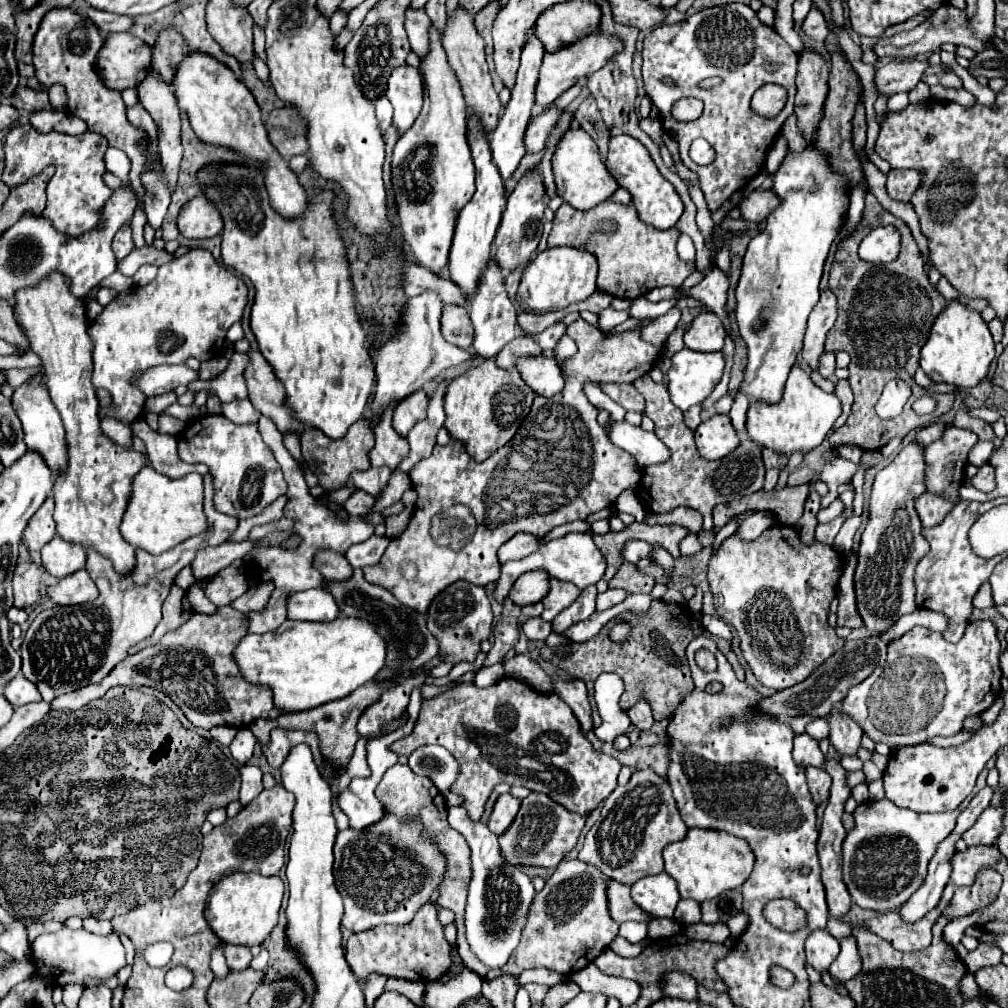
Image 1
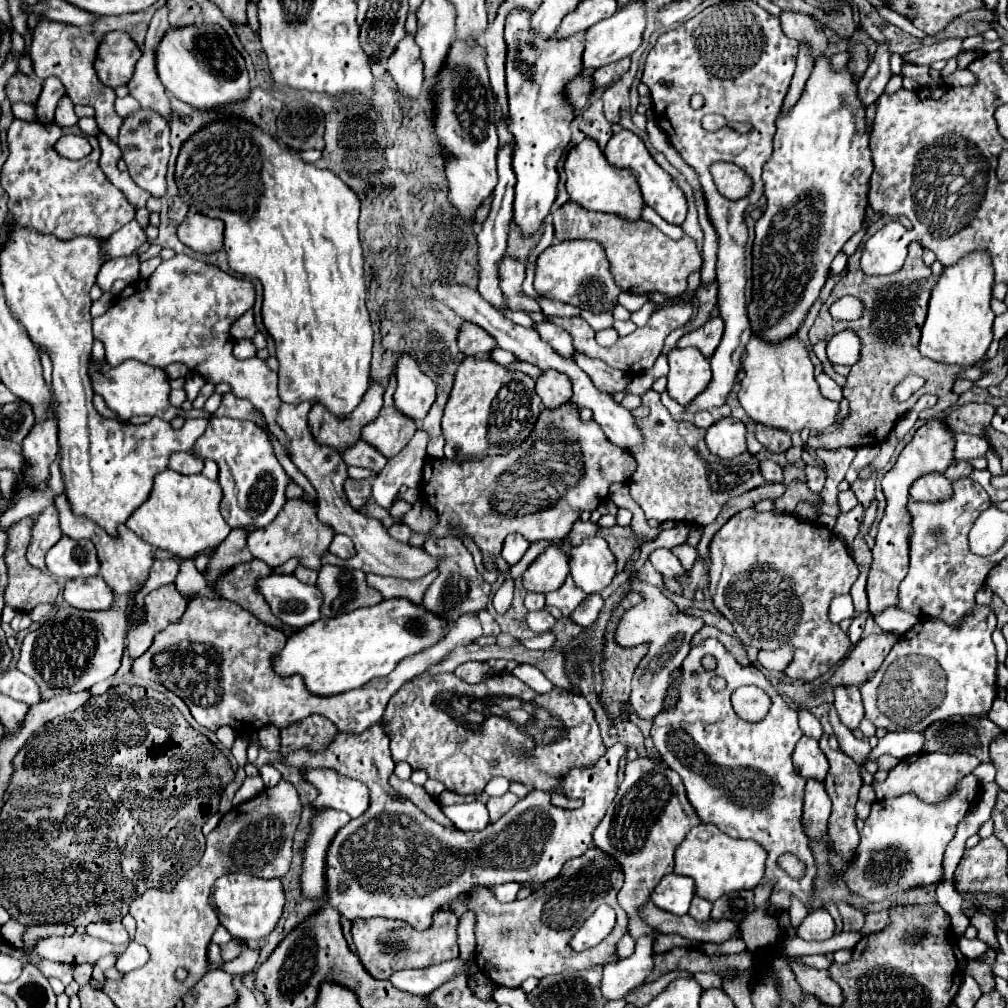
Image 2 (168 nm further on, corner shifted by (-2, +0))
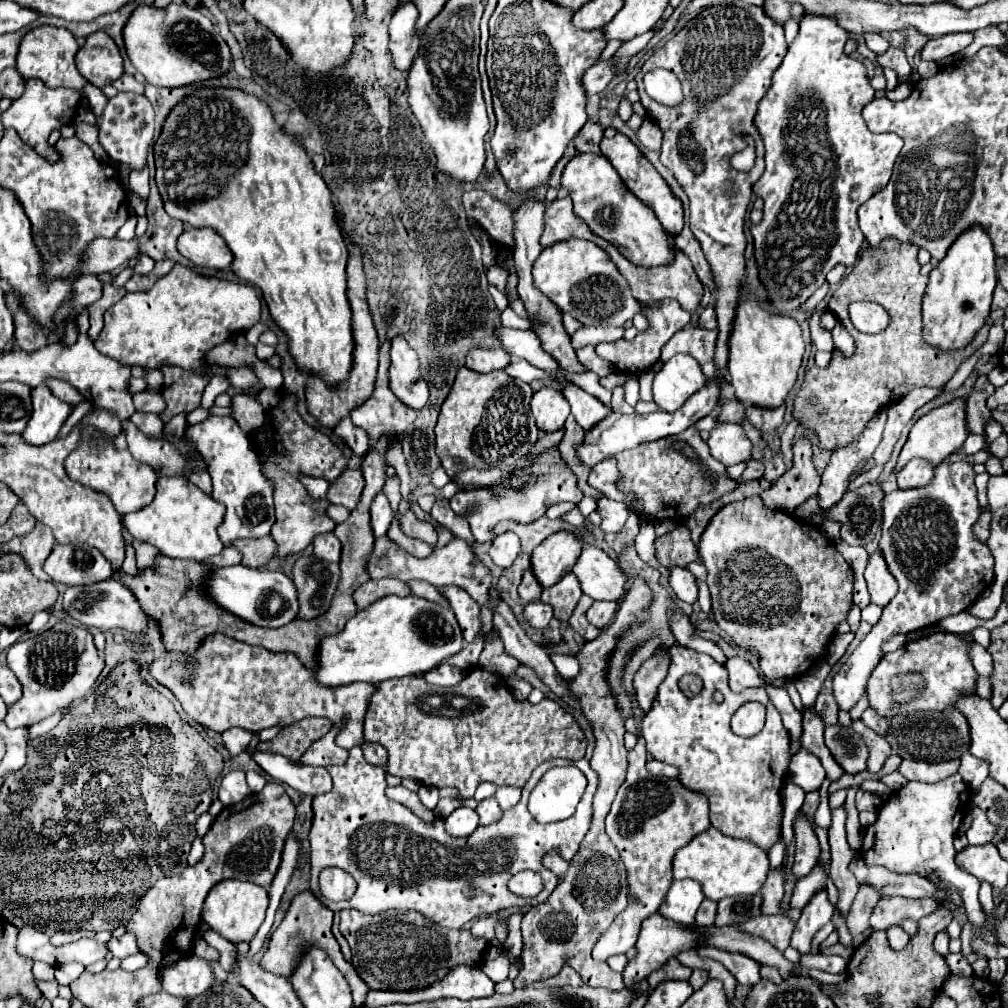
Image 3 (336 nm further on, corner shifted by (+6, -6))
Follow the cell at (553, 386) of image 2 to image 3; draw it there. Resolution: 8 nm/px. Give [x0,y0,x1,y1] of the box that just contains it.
[532,388,570,432]

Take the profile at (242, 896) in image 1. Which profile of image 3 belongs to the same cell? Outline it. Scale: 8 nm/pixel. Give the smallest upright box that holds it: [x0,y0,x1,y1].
[202,880,268,944]

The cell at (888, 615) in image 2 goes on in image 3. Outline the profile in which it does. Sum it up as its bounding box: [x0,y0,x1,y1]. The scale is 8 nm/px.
[862,604,882,626]

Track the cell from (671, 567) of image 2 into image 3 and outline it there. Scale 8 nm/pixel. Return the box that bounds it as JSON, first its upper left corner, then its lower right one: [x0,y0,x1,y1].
[668,566,698,604]

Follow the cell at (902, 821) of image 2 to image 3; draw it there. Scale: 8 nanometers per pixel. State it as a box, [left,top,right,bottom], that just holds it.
[860,774,988,928]

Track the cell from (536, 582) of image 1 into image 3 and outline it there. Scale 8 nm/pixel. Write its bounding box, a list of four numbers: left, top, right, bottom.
[530,532,580,588]

